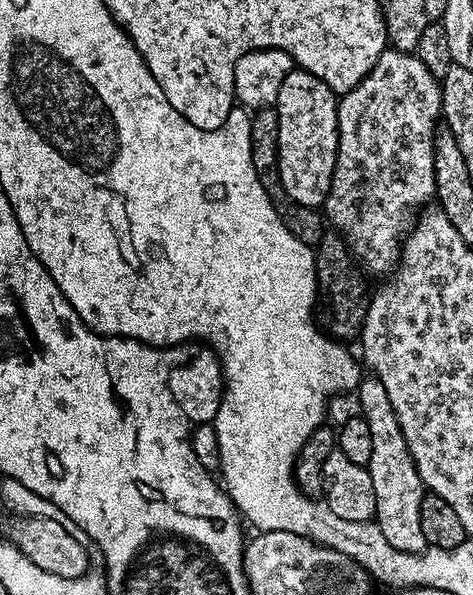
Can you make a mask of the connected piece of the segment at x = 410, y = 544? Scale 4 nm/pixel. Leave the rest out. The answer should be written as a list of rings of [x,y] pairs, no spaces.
[[[361,379],[359,396],[358,412],[363,416],[366,426],[370,426],[374,445],[374,451],[370,453],[370,462],[366,466],[370,474],[370,482],[374,482],[374,498],[376,499],[374,523],[380,527],[386,542],[390,542],[394,550],[421,553],[429,547],[422,534],[422,518],[420,517],[420,507],[426,489],[414,466],[414,458],[406,446],[406,438],[402,438],[402,426],[398,426],[398,414],[394,414],[394,406],[390,406],[386,388],[378,379]]]

